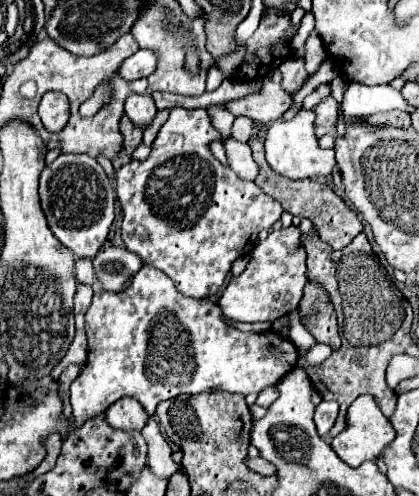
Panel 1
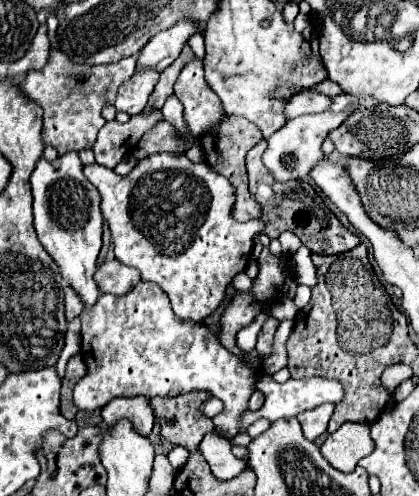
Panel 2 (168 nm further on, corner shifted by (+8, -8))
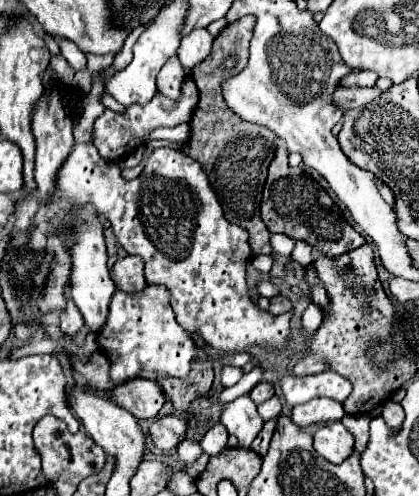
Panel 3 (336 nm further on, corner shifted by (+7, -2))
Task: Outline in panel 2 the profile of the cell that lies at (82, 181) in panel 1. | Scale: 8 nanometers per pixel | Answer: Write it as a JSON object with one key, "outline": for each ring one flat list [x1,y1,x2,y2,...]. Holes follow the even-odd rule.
{"outline":[[78,152,62,154,56,160,40,158,30,182,34,194,34,226,38,240,58,264,62,278,66,278,66,282,80,296,84,308,90,310,100,296,100,288,94,282,104,224,104,220,100,220,100,194,82,174]]}

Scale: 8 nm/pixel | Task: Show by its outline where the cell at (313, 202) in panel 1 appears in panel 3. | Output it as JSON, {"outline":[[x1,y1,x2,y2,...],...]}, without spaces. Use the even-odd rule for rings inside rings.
{"outline":[[279,146,275,150,273,162,269,164,261,198,261,218,271,234,281,232,289,238,305,240,309,246,329,258,365,244,365,238,351,228,351,224,343,218,339,206,319,188,317,180,311,178,311,174,307,174,303,168,289,166,285,146]]}

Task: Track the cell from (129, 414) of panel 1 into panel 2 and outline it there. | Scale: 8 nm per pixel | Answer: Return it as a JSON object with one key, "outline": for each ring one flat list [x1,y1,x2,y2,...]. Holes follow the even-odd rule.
{"outline":[[144,396,110,400,102,408,102,418,106,424,114,424,116,420,128,418,142,436,148,436,154,426,154,410,150,406,150,400]]}

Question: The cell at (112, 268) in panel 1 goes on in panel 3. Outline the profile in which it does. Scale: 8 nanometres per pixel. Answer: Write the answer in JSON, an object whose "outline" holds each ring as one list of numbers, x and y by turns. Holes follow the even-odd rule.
{"outline":[[125,256,117,260,111,268,111,278,115,286,123,292,137,292,145,288,145,276,143,276,143,260,137,256]]}

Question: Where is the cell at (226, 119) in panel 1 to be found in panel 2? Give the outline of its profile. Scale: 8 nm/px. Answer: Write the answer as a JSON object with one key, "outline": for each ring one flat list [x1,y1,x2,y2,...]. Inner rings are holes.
{"outline":[[192,58,182,68,174,84,174,94,184,104,186,128,194,138,200,138,208,130,208,124,216,124,224,116,220,98,204,80,204,60,200,58]]}

